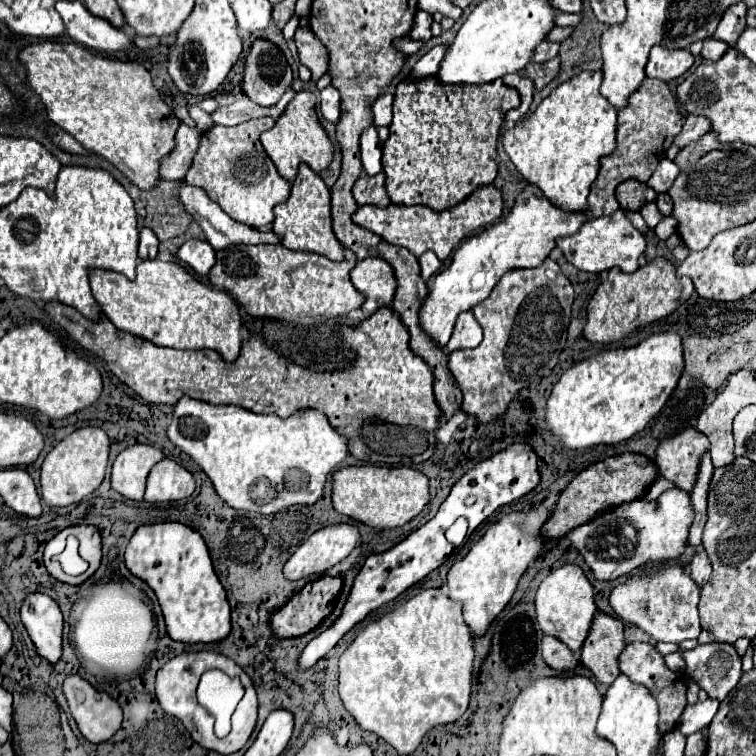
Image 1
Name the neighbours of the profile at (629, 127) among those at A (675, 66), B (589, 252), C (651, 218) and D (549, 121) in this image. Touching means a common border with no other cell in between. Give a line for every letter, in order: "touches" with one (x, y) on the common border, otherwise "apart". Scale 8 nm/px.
A: touches (656, 78)
B: touches (603, 215)
C: apart
D: touches (599, 162)

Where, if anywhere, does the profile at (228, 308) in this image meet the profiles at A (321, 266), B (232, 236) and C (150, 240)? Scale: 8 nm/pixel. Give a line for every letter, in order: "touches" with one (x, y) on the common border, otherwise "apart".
A: touches (226, 292)
B: apart
C: touches (147, 258)

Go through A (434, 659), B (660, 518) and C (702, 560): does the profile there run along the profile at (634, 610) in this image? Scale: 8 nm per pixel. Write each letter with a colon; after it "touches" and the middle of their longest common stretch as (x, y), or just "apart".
A: apart
B: touches (651, 563)
C: touches (692, 578)

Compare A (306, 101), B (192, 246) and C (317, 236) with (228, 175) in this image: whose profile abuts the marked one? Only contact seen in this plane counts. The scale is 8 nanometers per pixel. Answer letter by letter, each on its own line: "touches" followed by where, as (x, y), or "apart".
A: touches (268, 155)
B: apart
C: touches (281, 202)

